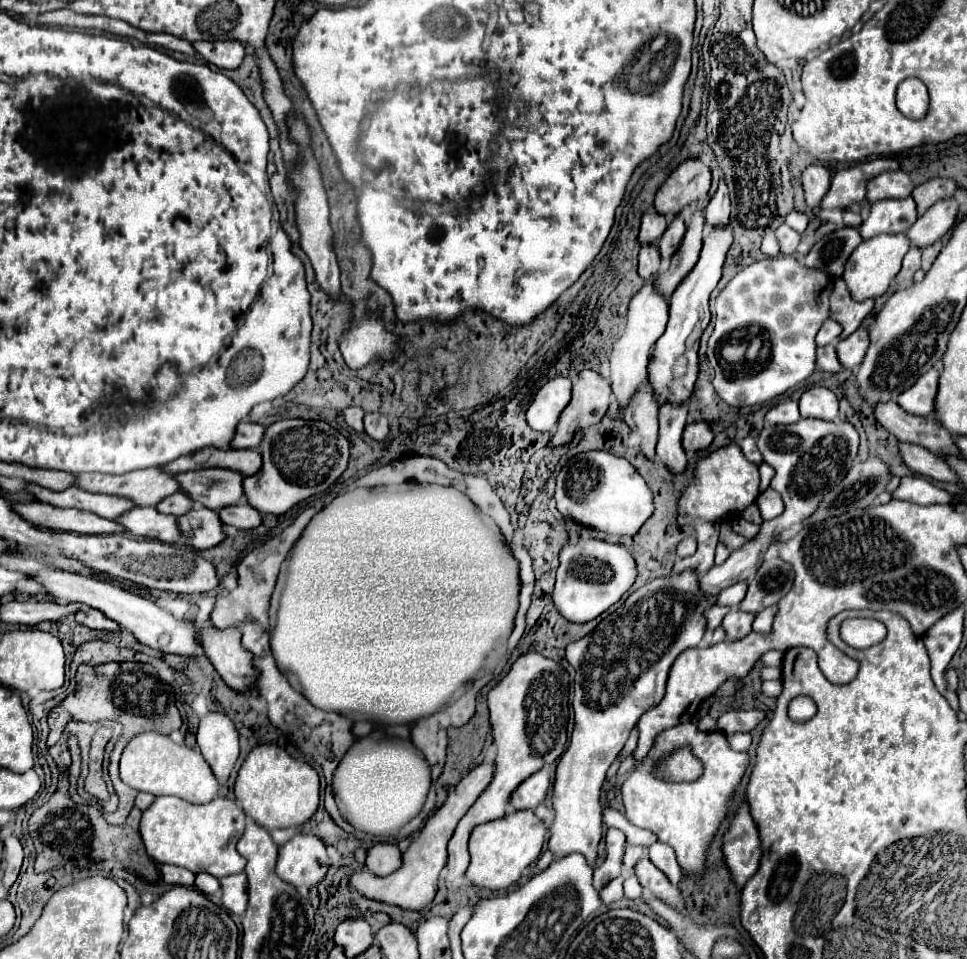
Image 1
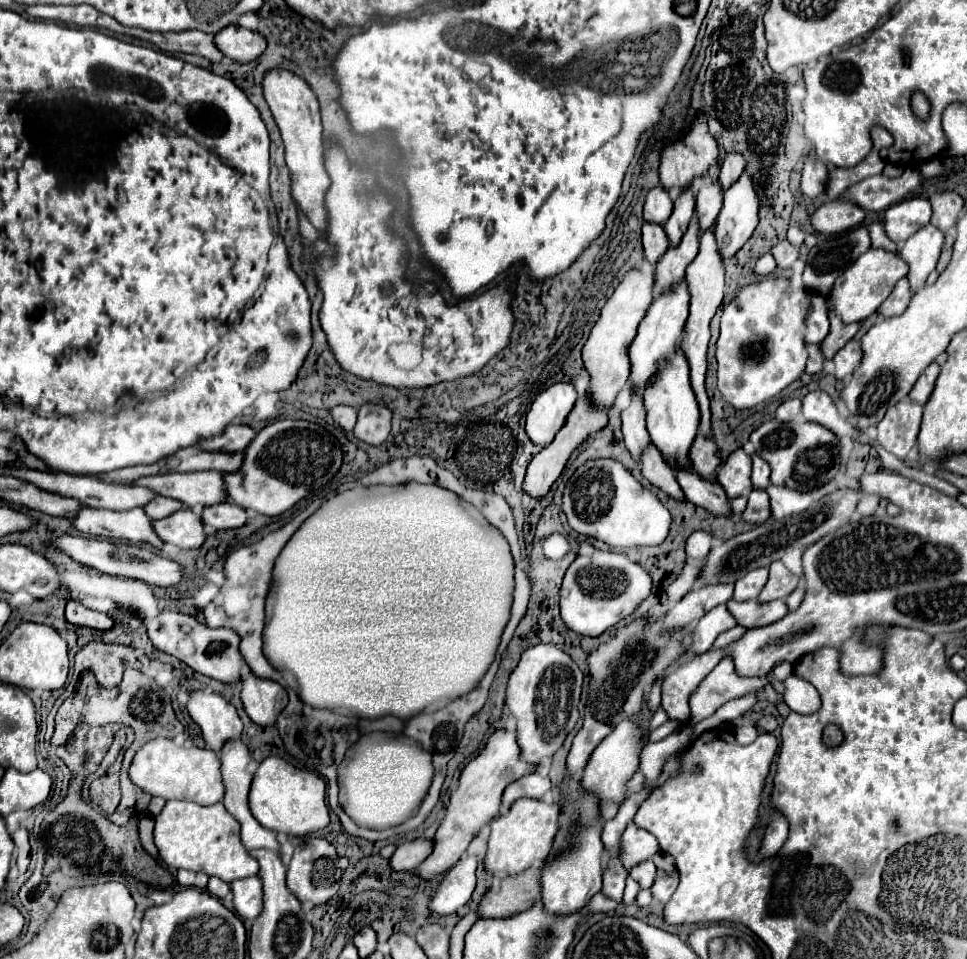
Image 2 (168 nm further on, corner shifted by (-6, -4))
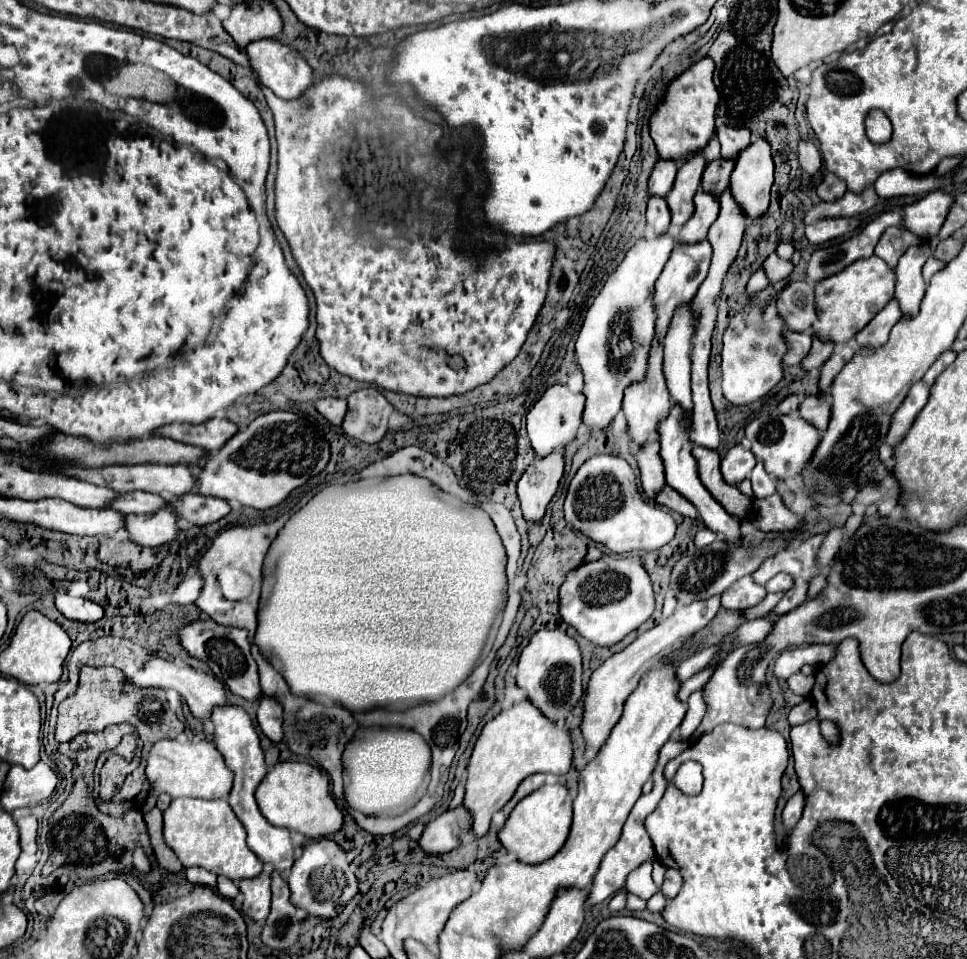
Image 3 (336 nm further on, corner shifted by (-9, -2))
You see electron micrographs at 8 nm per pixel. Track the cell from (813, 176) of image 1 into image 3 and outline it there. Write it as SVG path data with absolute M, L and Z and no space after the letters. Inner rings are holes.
M800 140L798 142L798 160L800 160L800 166L804 168L804 172L808 172L810 176L818 174L820 168L822 168L820 152L810 140Z

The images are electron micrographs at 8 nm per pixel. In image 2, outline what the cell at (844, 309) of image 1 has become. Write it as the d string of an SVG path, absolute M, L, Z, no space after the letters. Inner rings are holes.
M829 310L829 322L831 322L831 332L825 338L825 344L821 344L821 350L825 350L827 360L831 360L837 354L837 350L841 350L861 328L861 322L853 322L853 324L841 322L841 318L833 314L833 310Z

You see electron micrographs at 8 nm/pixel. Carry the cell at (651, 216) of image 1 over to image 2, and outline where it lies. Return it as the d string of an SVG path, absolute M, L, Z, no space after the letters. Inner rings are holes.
M653 188L647 194L645 200L645 210L643 210L643 218L651 224L665 224L669 220L673 212L673 200L669 198L669 192L659 188Z

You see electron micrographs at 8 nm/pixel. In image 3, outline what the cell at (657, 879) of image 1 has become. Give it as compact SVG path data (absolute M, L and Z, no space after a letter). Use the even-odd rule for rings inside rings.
M668 868L666 870L666 874L664 874L664 884L662 884L662 894L664 896L668 896L670 900L680 892L680 886L682 886L682 876L680 876L680 872L678 870L674 870L674 868Z

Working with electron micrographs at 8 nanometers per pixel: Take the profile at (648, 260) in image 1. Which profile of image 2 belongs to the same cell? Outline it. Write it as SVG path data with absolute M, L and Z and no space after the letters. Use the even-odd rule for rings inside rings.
M649 222L643 224L643 248L645 248L647 262L655 266L665 254L665 250L669 248L669 240L667 234L663 232L663 226L649 224Z

